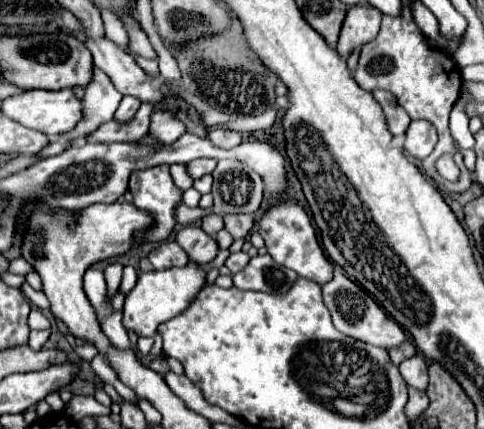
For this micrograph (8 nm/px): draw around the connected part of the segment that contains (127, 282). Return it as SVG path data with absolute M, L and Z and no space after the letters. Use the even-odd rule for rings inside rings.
M124 267L124 275L122 275L122 285L120 285L120 289L122 289L122 293L126 295L134 285L136 285L136 279L138 279L138 275L136 275L136 269L134 267Z

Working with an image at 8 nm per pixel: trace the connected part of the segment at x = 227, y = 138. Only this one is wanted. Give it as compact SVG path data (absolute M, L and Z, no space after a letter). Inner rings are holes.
M214 129L210 131L210 141L218 147L226 147L226 149L232 149L232 147L238 147L242 143L242 137L238 131L230 131L230 129Z

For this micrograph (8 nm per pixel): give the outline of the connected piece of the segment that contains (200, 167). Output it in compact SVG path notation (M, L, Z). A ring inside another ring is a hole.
M194 159L188 163L188 173L192 179L198 179L206 173L212 173L216 169L216 159Z

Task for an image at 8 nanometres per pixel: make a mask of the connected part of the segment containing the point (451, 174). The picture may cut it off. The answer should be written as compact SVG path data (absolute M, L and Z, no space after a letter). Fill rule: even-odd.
M450 155L450 159L438 159L436 161L436 169L448 181L456 181L458 179L458 167L456 167L452 155Z

